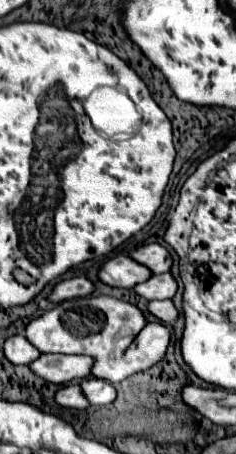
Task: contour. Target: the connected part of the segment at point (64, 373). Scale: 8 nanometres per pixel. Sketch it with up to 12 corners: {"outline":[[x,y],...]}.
{"outline":[[41,355],[29,367],[49,383],[91,375],[87,355]]}

